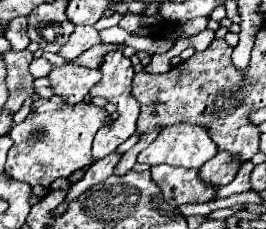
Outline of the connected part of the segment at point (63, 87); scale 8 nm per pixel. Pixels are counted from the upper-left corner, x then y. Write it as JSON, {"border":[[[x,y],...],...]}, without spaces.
{"border":[[[69,62],[59,68],[53,68],[49,74],[49,80],[53,84],[55,94],[65,96],[69,104],[75,104],[89,96],[89,90],[101,80],[101,72],[81,68]]]}

